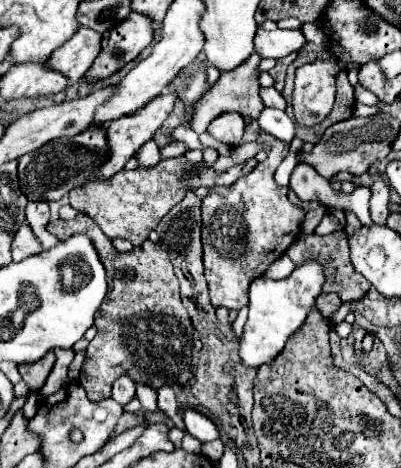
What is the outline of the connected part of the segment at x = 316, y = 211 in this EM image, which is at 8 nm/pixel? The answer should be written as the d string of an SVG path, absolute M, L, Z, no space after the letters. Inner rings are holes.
M290 191L288 193L288 199L294 203L294 205L298 205L298 207L302 207L304 209L304 223L302 223L302 233L314 233L314 229L316 229L316 225L320 223L320 219L324 217L324 213L326 213L326 207L320 203L320 201L310 201L310 203L304 203L304 201L300 201L298 197L296 197L296 193L294 191Z

